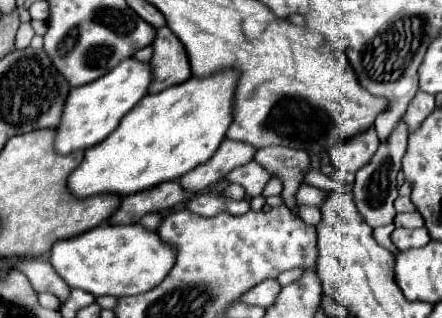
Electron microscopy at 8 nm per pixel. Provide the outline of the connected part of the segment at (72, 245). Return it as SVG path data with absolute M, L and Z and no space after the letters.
M101 223L77 237L57 241L51 249L49 263L69 287L85 289L95 297L125 297L151 291L159 285L171 271L171 265L175 265L175 247L163 241L157 231L149 231L143 225Z

